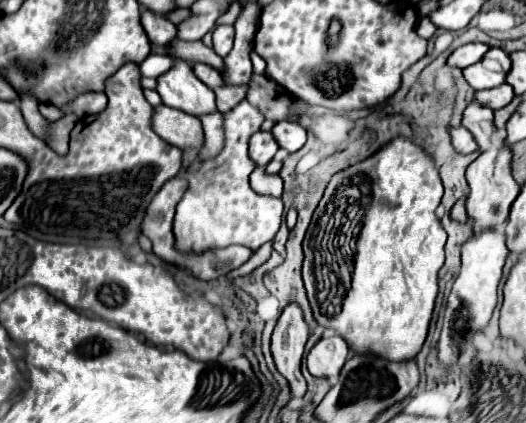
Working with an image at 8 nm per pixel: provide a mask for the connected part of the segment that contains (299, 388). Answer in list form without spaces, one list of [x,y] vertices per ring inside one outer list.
[[[296,302],[288,304],[282,316],[278,318],[278,324],[272,334],[272,356],[276,368],[288,378],[294,398],[304,396],[306,392],[306,380],[300,372],[300,364],[308,334],[310,328],[304,320],[302,308]]]

